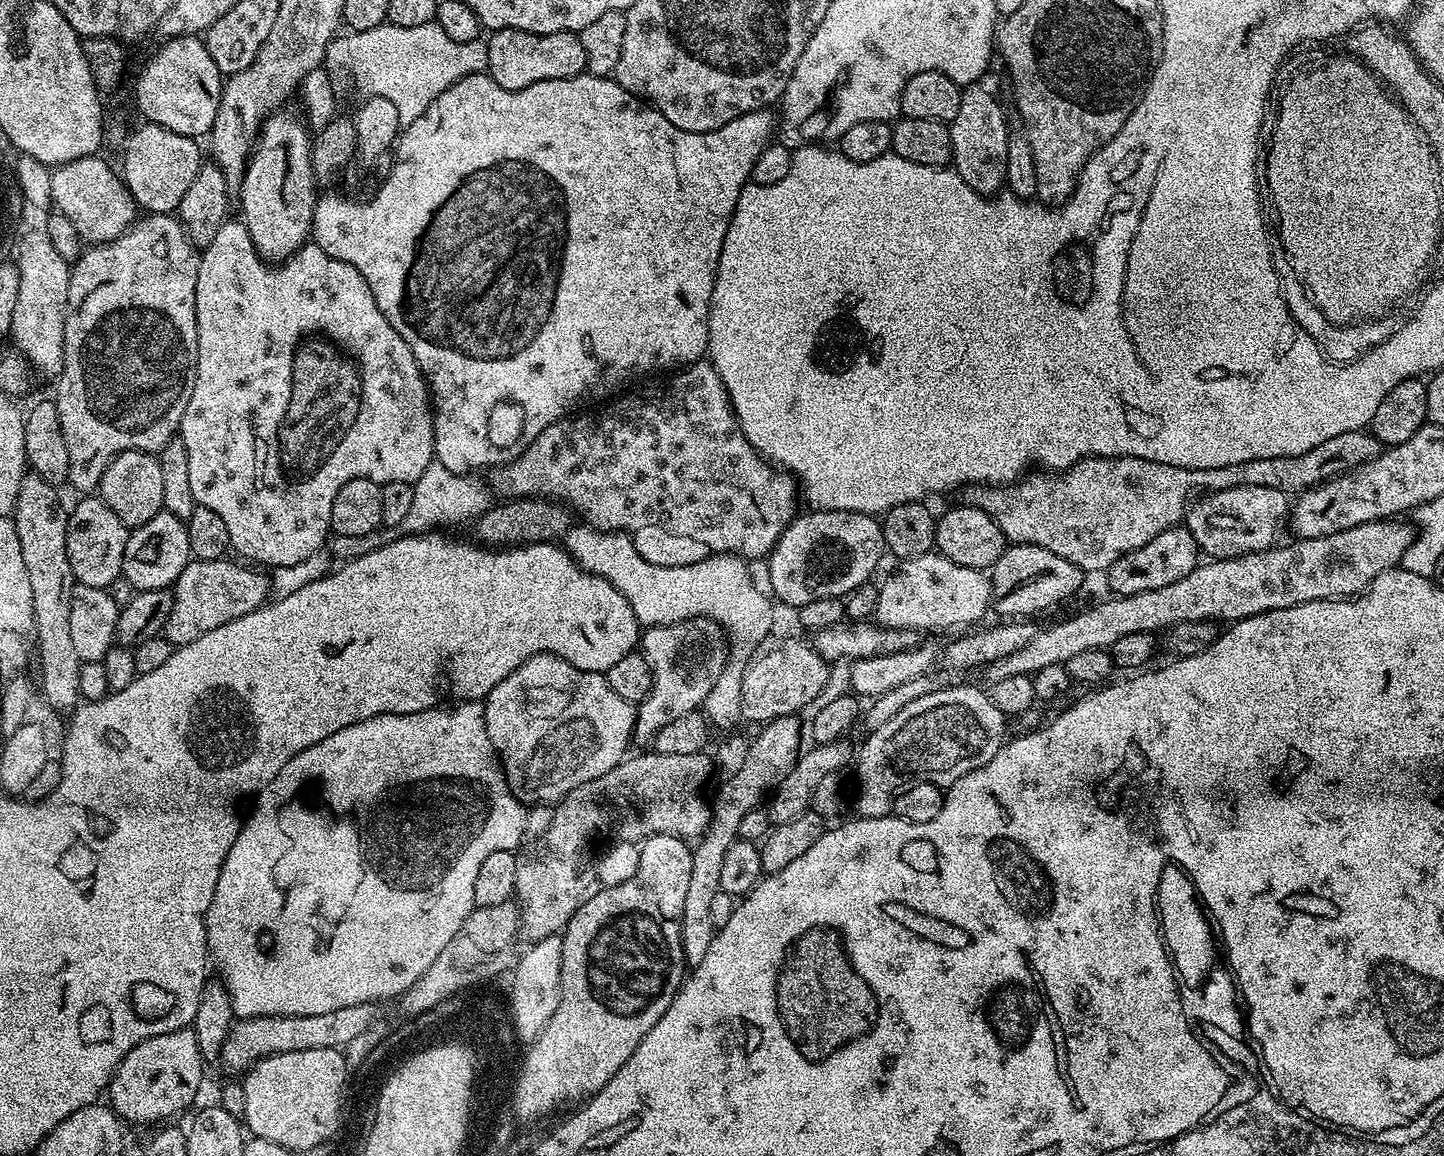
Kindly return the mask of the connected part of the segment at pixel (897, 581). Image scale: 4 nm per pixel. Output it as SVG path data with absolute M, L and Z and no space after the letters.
M929 554L927 556L915 556L909 560L899 561L895 565L896 573L885 582L884 585L879 585L878 591L880 597L878 598L878 606L876 607L875 619L879 621L885 628L914 628L917 630L925 630L924 628L948 628L951 624L972 624L975 620L980 620L987 614L988 608L990 612L990 605L993 603L992 599L992 582L991 579L981 569L971 568L970 566L958 566L958 562L950 562L945 556L939 554Z

